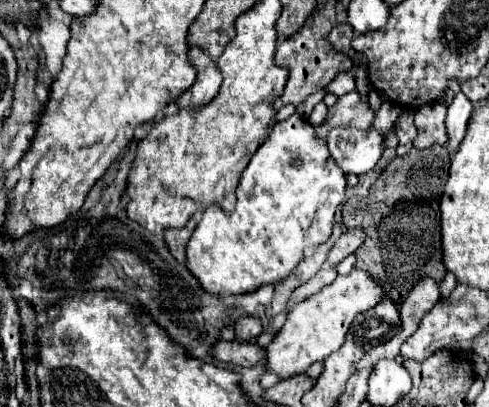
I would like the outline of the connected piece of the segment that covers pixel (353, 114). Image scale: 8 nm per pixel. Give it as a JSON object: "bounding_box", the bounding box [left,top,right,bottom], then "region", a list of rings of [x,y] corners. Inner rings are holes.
{"bounding_box":[314,92,374,142],"region":[[[348,92],[340,96],[334,106],[328,108],[326,120],[320,126],[314,126],[314,134],[316,138],[326,142],[326,134],[330,134],[334,126],[340,128],[354,126],[358,130],[366,130],[366,126],[372,126],[372,120],[374,120],[374,112],[370,110],[370,106],[356,92]]]}

